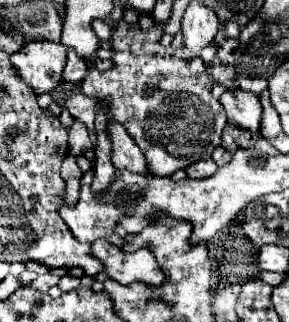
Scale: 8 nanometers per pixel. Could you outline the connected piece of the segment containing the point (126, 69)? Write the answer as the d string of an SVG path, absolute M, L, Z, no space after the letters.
M121 20L117 24L117 32L109 48L115 66L107 72L89 70L83 82L79 84L83 94L99 100L107 98L111 102L111 116L125 126L129 136L133 136L135 144L143 150L147 172L151 176L171 176L177 170L185 170L185 166L189 166L191 162L209 158L211 152L221 144L221 132L227 124L227 116L223 114L221 108L223 104L215 100L211 94L213 82L211 76L207 74L207 68L203 66L203 60L197 55L189 62L183 59L169 60L177 57L169 56L171 50L159 44L161 36L163 36L163 24L153 24L153 28L145 32L137 24L127 24L125 20Z

